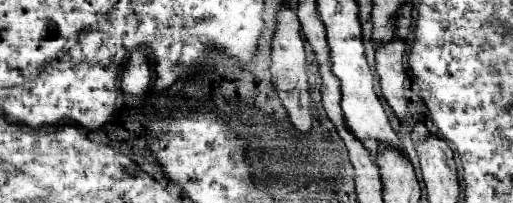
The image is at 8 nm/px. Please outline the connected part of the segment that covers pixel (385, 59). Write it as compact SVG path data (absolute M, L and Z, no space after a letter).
M398 35L394 37L392 43L376 49L376 73L380 77L380 89L384 101L400 121L408 117L408 103L410 103L404 95L406 89L404 53L406 53L406 43Z

